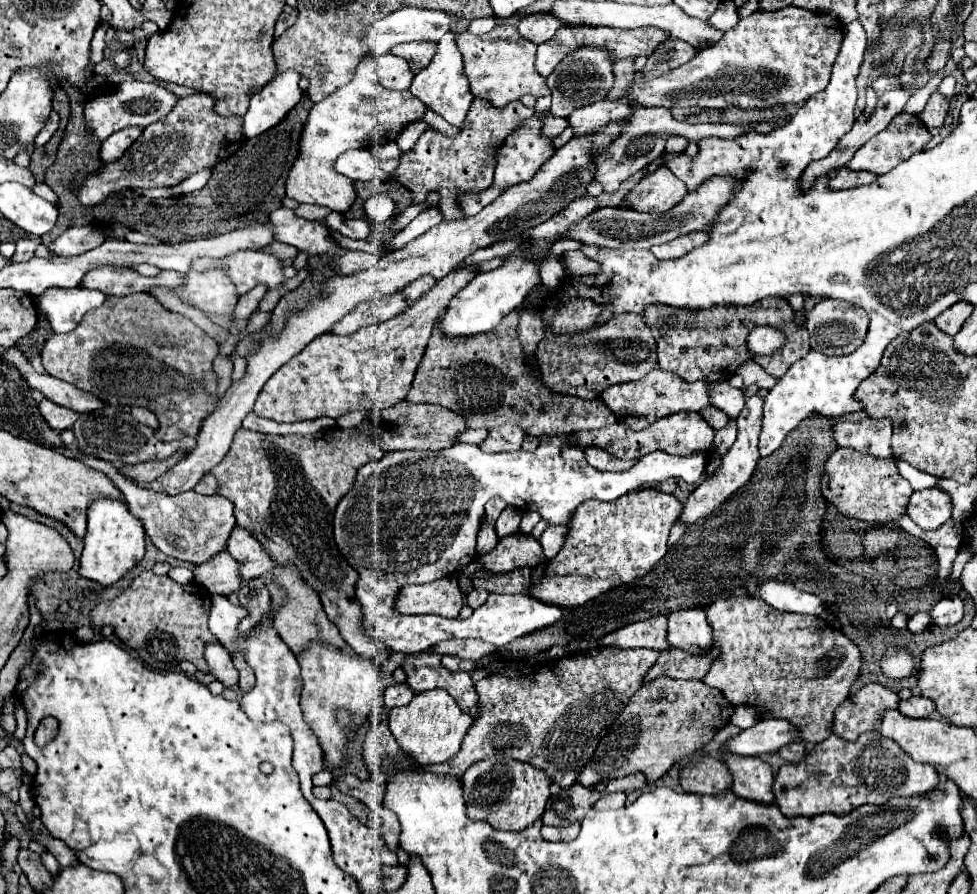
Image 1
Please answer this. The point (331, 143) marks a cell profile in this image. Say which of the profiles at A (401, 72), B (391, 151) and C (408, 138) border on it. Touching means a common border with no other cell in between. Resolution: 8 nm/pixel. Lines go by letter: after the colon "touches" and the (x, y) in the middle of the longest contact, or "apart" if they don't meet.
A: touches (380, 81)
B: touches (381, 143)
C: touches (405, 126)

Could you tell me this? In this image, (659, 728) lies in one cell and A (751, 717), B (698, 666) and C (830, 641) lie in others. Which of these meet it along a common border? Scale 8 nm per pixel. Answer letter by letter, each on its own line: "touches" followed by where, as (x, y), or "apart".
A: touches (732, 714)
B: touches (673, 677)
C: touches (718, 690)

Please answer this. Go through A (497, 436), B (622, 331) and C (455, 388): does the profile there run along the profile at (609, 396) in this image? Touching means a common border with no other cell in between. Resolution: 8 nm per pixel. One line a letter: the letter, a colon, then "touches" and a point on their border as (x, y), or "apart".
A: apart
B: touches (626, 381)
C: touches (609, 408)

